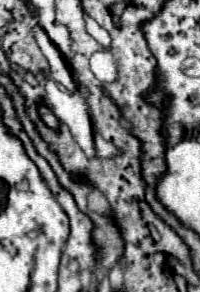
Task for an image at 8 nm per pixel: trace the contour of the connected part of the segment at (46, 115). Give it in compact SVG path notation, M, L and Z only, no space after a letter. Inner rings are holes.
M40 105L40 107L38 107L38 115L40 115L40 119L42 119L50 129L54 129L54 131L60 129L60 121L58 121L58 117L52 113L50 107Z

